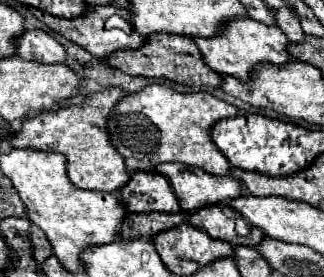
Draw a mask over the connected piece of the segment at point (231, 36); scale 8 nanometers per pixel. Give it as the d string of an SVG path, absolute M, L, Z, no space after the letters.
M235 19L233 27L223 31L223 35L217 35L215 39L195 39L195 43L201 49L203 61L211 69L215 69L217 73L231 75L243 83L247 83L251 79L253 71L263 63L281 67L287 61L291 61L291 63L299 61L299 59L291 57L291 53L289 53L291 41L287 39L287 35L283 35L283 31L279 31L279 27L269 27L269 25L253 21L253 19Z

